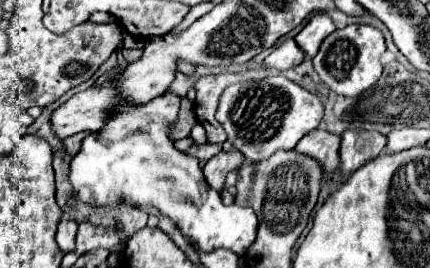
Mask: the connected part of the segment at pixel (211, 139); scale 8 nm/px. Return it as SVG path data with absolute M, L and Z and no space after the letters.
M251 68L245 72L223 72L223 74L207 74L201 76L193 82L193 88L197 92L197 100L195 100L195 110L197 110L197 120L203 124L205 132L207 132L207 144L215 144L215 142L225 142L225 130L221 128L221 124L215 120L215 110L217 110L217 100L221 96L221 92L235 82L241 80L257 80L257 78L265 78L265 68Z

